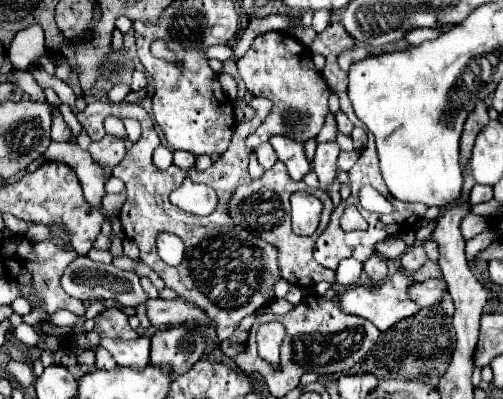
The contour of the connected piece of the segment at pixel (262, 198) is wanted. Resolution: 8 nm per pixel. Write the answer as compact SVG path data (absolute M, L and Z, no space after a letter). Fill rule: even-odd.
M277 162L271 170L267 170L267 172L261 176L261 184L259 184L259 180L255 180L255 182L251 182L251 184L247 184L247 186L237 188L237 190L233 192L229 204L227 204L227 212L229 212L229 216L233 218L233 222L235 222L239 228L249 230L253 236L257 236L257 238L261 238L261 240L277 246L277 250L279 250L277 264L279 264L279 270L281 270L281 278L285 278L287 282L297 284L297 286L301 286L301 288L305 288L305 286L313 288L317 282L323 282L323 280L325 280L325 282L333 282L333 280L335 280L335 272L323 268L323 266L321 266L319 262L315 262L315 258L313 258L313 246L315 246L317 238L321 236L321 232L327 228L327 222L329 222L329 220L325 220L325 218L321 216L321 224L319 224L317 232L315 232L313 236L309 236L309 238L305 238L305 236L295 236L295 234L291 232L291 224L289 224L289 196L291 196L293 192L297 192L297 190L303 190L303 192L307 192L307 194L317 196L317 198L323 202L323 206L325 206L323 216L331 216L331 212L335 210L335 206L333 206L333 202L331 202L331 198L329 198L327 192L323 192L323 190L313 190L313 188L309 188L305 182L293 184L293 180L289 180L289 174L285 172L285 166Z

